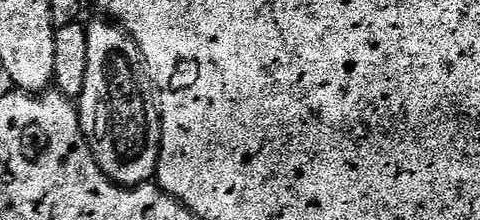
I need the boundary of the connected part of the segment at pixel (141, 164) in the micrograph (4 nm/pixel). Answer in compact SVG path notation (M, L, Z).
M107 19L86 26L89 67L83 94L77 99L79 122L105 175L118 185L146 185L159 167L159 102L149 84L147 66L137 43Z

